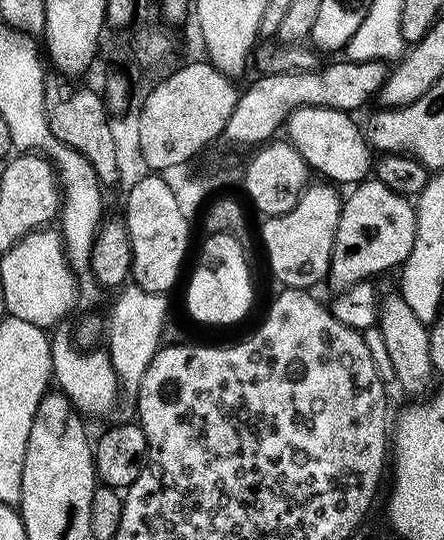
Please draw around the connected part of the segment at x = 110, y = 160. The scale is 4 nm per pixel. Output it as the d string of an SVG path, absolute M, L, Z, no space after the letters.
M60 73L46 76L44 85L44 109L47 113L48 127L52 135L61 143L75 149L87 157L88 163L95 169L97 179L104 188L119 184L117 170L117 149L113 139L112 118L104 96L87 87L73 85L72 80Z

